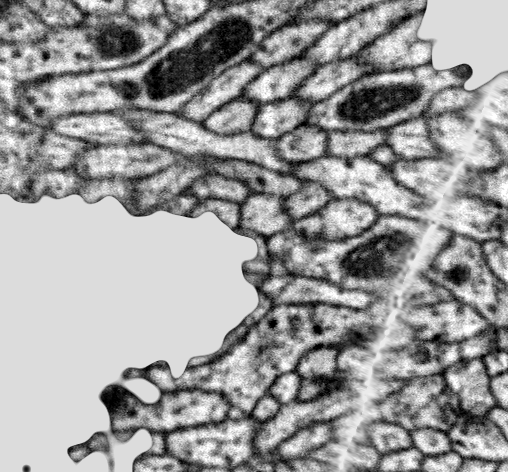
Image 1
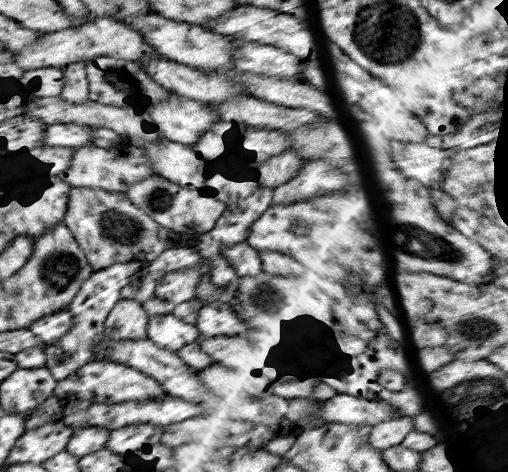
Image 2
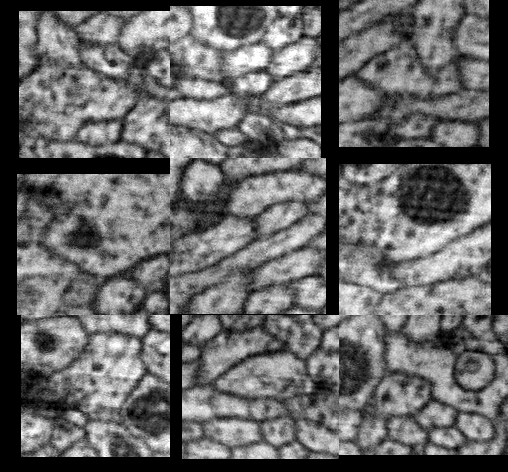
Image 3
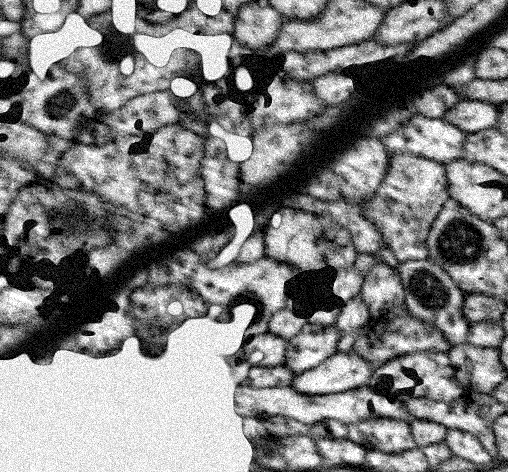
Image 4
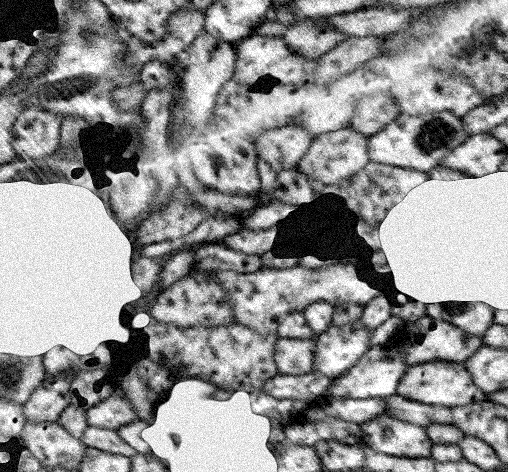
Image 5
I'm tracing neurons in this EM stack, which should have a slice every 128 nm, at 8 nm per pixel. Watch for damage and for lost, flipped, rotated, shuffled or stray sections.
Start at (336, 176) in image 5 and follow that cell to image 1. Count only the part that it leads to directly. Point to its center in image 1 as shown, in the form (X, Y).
(267, 214)

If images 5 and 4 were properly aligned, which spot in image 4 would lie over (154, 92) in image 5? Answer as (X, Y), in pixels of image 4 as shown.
(176, 107)

